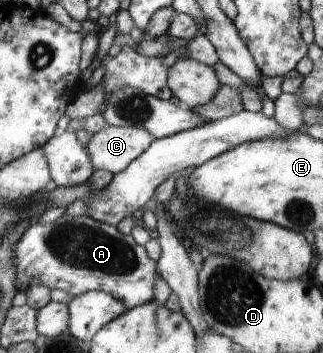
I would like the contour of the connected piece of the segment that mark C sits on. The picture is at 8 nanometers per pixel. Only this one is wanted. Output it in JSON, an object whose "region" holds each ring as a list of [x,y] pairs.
{"region":[[[109,126],[94,133],[86,146],[94,169],[122,172],[155,141],[147,129],[135,126]]]}

